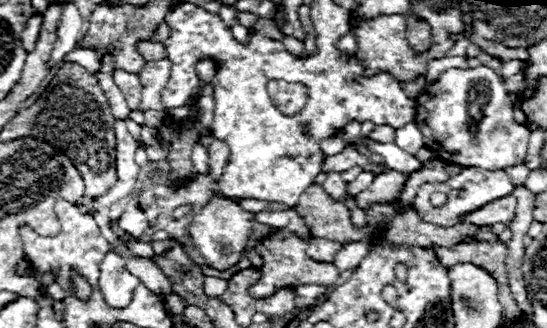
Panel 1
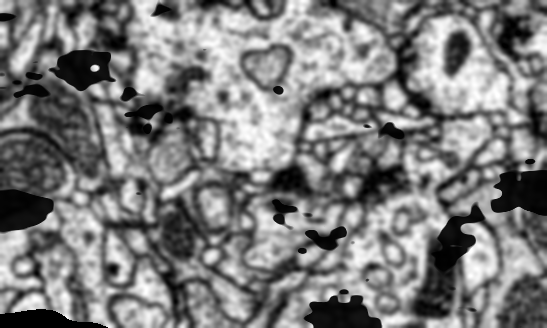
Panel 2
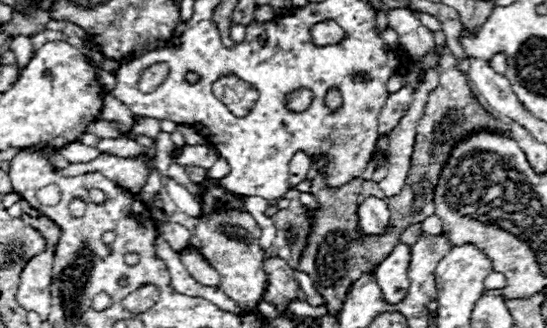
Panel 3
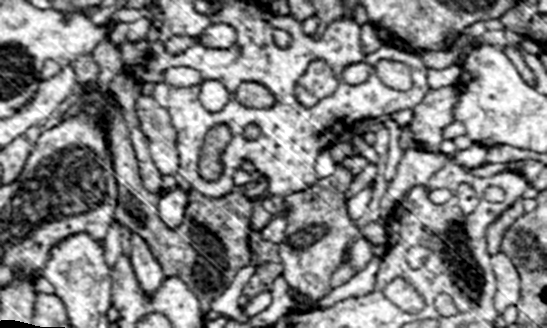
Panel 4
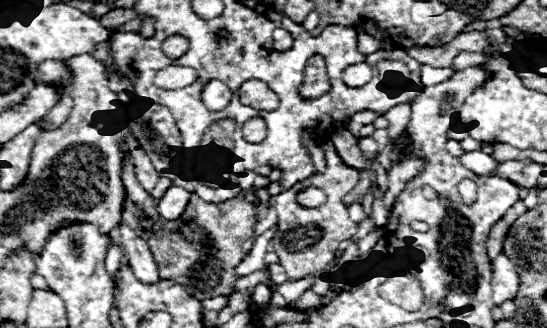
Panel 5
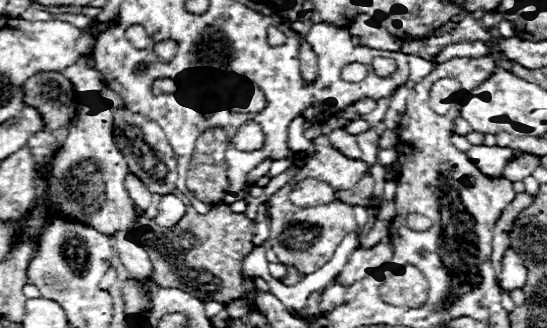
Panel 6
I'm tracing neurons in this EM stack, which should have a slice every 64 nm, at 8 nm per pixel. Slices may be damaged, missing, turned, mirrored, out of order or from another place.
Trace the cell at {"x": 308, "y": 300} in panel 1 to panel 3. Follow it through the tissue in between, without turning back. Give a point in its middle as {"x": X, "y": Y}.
{"x": 194, "y": 264}

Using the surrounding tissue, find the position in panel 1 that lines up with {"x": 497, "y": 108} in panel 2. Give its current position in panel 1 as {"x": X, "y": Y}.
{"x": 516, "y": 165}

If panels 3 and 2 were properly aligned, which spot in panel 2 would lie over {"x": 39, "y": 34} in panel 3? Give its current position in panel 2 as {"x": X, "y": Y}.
{"x": 469, "y": 6}

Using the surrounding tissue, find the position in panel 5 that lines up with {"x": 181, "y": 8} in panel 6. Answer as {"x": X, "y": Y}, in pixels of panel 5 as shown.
{"x": 190, "y": 8}

